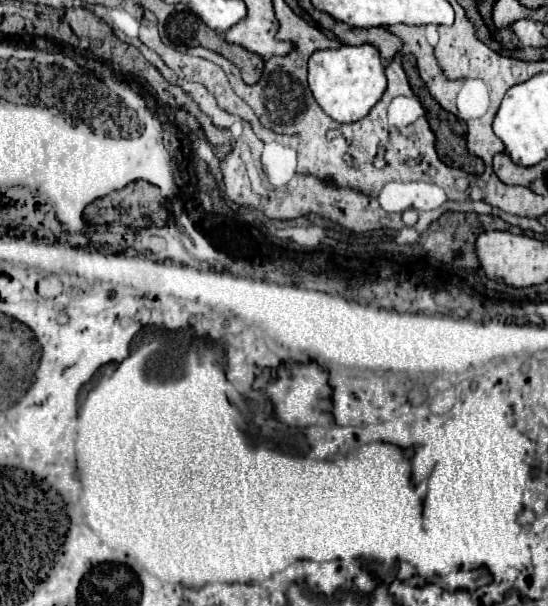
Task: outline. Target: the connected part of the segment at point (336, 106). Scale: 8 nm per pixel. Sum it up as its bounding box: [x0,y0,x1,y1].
[309,46,387,122]

